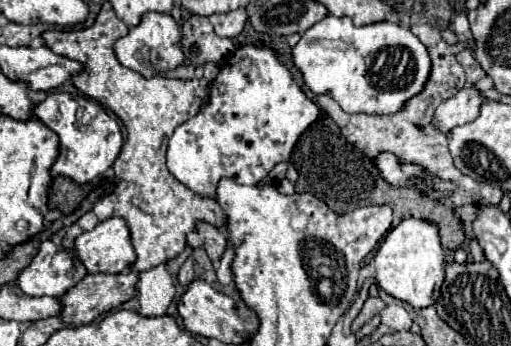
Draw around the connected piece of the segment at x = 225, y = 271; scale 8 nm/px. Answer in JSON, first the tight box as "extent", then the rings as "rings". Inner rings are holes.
{"extent":[217,247,235,285],"rings":[[[227,247],[221,261],[219,261],[219,269],[217,269],[217,279],[221,285],[229,285],[233,281],[233,275],[231,275],[231,263],[233,263],[233,257],[235,257],[235,249]]]}

